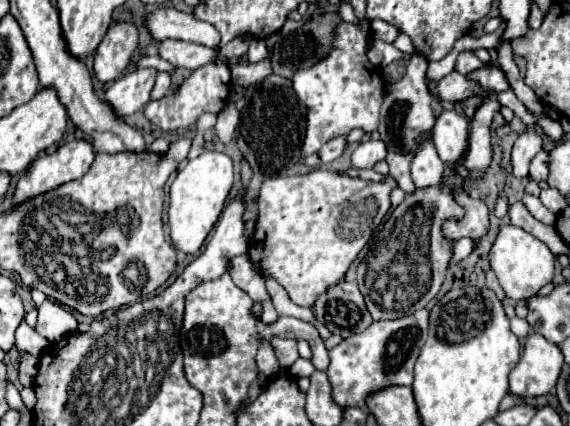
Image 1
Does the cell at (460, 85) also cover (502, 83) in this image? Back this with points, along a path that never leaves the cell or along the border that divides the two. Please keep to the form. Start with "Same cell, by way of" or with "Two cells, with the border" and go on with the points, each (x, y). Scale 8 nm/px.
Two cells, with the border (467, 75), (467, 77), (470, 80), (475, 80), (476, 82), (479, 82), (484, 87), (485, 93), (489, 95)

